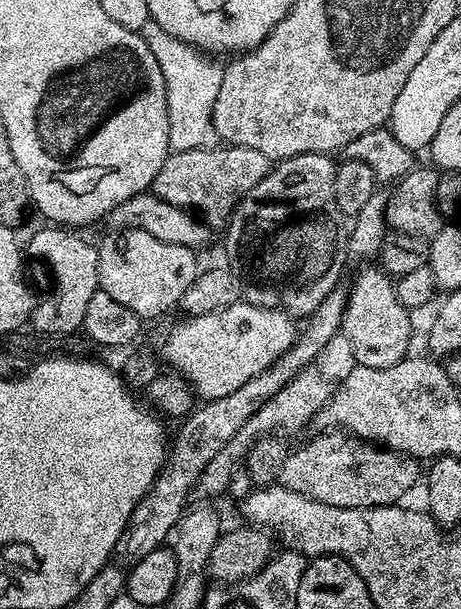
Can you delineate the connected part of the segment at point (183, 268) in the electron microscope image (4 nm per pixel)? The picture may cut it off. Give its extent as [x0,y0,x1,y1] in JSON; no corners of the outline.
[97,227,199,321]

